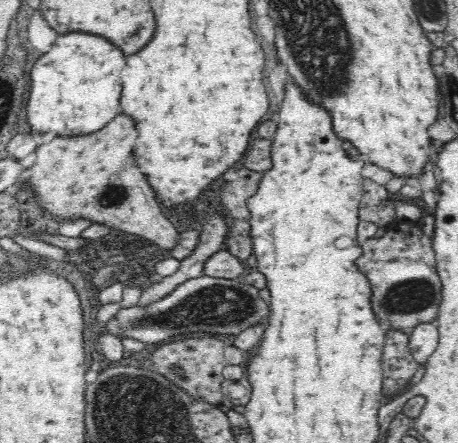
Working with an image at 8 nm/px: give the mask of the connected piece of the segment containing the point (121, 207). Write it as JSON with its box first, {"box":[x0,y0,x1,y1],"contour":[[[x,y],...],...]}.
{"box":[28,112,177,250],"contour":[[[120,112],[101,130],[77,135],[57,135],[48,143],[41,144],[36,153],[34,164],[28,170],[30,182],[41,207],[56,219],[90,219],[92,223],[103,223],[113,229],[121,229],[125,233],[140,235],[141,238],[159,245],[161,250],[173,247],[177,243],[177,228],[173,226],[165,214],[161,212],[155,193],[149,187],[145,174],[139,171],[134,163],[133,146],[139,131],[135,129],[135,121],[127,114]]]}

